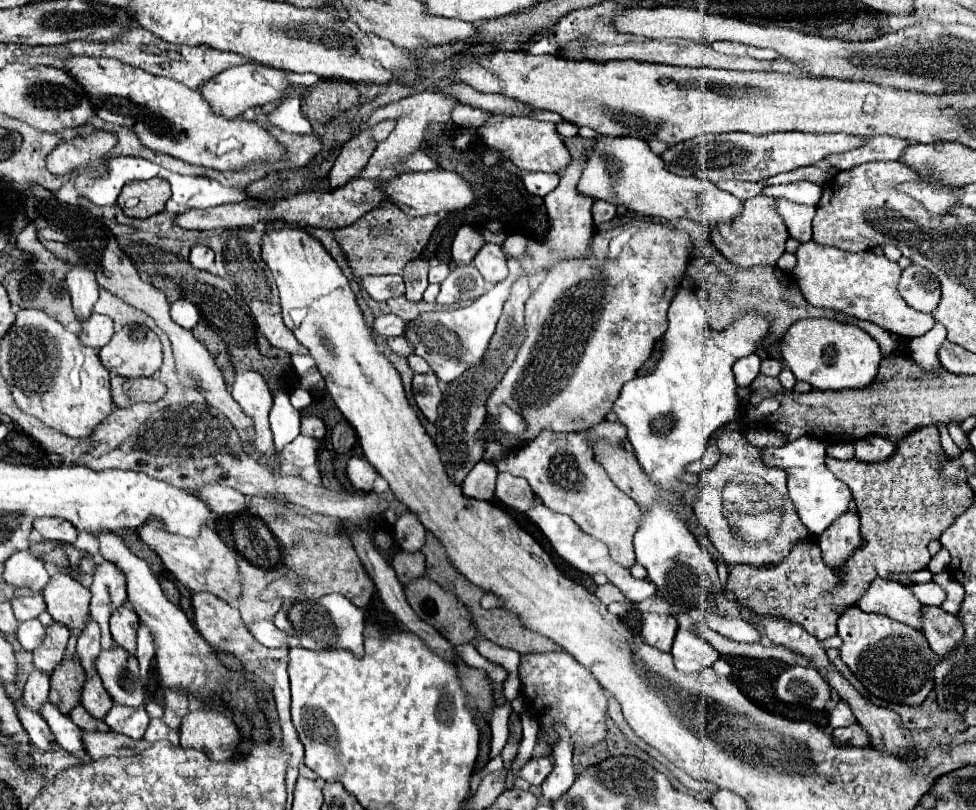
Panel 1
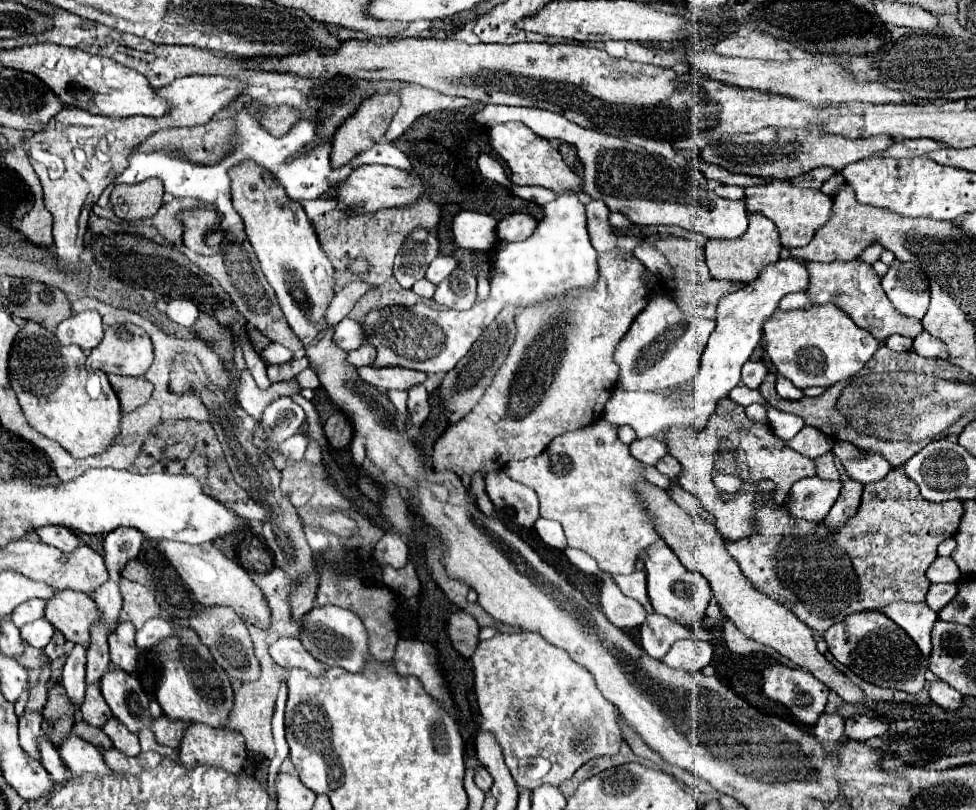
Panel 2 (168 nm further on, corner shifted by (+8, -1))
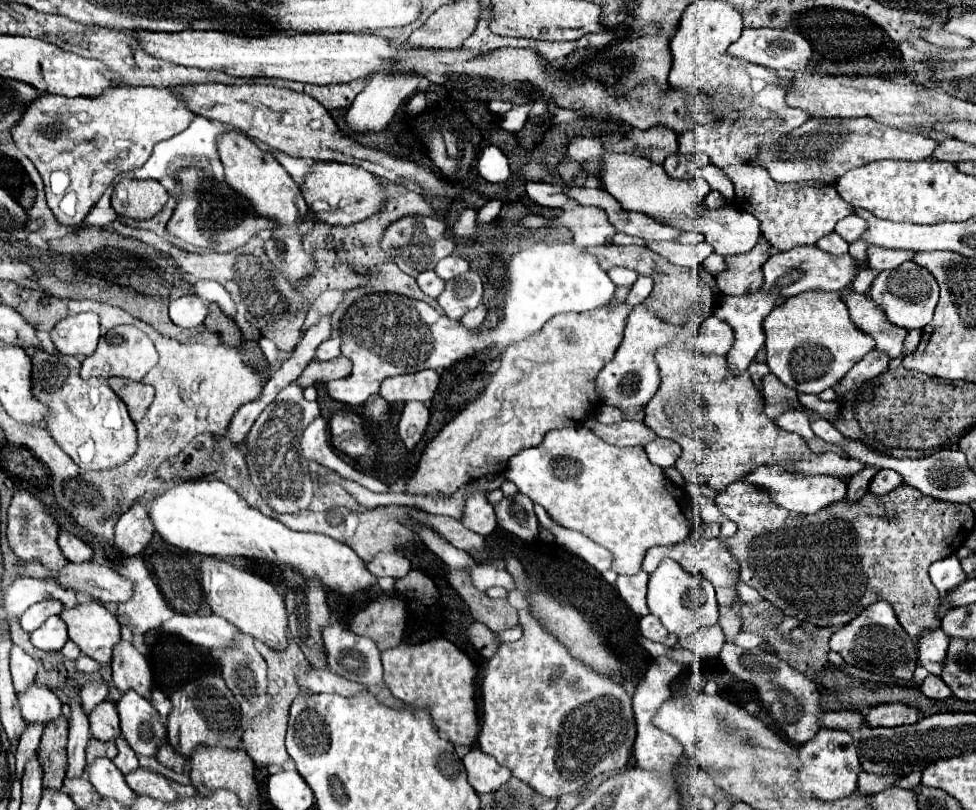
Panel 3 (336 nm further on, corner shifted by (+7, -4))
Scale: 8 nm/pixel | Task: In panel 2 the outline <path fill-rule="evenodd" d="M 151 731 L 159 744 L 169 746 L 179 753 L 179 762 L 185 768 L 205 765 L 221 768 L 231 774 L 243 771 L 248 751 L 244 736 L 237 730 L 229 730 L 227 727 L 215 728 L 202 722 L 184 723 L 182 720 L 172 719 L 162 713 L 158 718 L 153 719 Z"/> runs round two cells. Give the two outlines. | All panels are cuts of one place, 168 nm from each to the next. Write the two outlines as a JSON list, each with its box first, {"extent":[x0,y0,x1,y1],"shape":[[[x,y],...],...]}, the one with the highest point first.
[{"extent":[151,713,187,751],"shape":[[[163,713],[151,723],[151,731],[158,743],[176,751],[179,749],[185,727],[187,723],[184,721],[172,719]]]},{"extent":[177,722,248,774],"shape":[[[202,722],[187,723],[177,752],[179,753],[179,762],[185,768],[191,769],[196,765],[213,766],[231,774],[243,771],[248,753],[244,736],[240,732],[229,730],[227,727],[215,728],[215,726]]]}]

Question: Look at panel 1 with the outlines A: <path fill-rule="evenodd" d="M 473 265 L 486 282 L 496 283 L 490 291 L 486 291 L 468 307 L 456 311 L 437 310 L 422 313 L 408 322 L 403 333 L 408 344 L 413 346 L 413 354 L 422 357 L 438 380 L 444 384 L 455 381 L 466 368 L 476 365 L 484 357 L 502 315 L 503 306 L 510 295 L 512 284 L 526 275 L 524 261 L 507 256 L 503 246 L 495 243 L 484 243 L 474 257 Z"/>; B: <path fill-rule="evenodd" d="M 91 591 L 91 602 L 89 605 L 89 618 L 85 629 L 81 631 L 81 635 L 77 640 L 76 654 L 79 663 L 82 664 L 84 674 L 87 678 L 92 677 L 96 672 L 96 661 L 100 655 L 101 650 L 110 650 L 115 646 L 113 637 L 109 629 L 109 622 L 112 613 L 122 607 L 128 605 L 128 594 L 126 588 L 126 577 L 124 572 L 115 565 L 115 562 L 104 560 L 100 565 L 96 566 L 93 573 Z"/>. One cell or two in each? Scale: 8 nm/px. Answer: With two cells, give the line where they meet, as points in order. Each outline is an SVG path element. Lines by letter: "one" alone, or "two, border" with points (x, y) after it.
A: two, border (507, 256), (507, 274), (496, 283)
B: two, border (89, 618), (99, 628), (101, 649)

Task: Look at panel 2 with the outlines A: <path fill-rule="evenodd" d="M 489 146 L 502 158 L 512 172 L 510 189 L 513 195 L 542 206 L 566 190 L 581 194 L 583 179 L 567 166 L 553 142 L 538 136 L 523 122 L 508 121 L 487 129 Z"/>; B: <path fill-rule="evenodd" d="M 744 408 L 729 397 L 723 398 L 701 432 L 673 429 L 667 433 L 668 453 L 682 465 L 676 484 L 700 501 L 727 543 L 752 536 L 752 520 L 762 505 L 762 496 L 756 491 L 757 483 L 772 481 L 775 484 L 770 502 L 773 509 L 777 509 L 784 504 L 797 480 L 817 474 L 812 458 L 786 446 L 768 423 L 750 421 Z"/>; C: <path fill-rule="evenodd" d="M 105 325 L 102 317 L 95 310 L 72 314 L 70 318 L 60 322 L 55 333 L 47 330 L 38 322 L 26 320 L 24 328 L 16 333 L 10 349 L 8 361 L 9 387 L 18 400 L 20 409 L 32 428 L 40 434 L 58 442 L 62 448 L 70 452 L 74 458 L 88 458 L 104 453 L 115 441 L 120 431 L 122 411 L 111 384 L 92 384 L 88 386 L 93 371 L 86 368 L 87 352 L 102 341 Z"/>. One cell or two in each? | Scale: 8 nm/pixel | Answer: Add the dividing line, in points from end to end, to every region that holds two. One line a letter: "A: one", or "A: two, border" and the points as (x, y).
A: two, border (512, 184), (542, 185), (557, 194)
B: one
C: two, border (55, 333), (64, 345), (74, 344), (86, 352)

